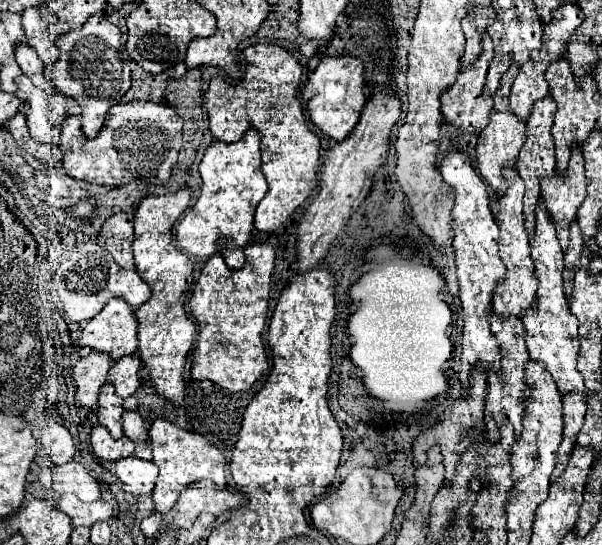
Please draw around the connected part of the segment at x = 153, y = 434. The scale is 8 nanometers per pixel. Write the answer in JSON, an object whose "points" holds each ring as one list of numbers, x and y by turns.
{"points":[[154,420,150,426,150,442,152,442,152,454,154,454,152,462,158,466,158,480,156,480,156,486,152,492,156,512,160,512,160,514,168,512,176,504,180,492,192,482,212,480,218,486,226,486,224,454,222,454,222,450,210,446,204,440,204,436,182,430,168,420]]}

